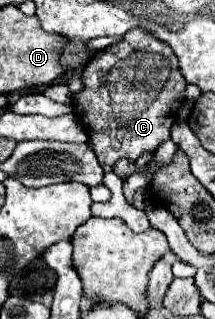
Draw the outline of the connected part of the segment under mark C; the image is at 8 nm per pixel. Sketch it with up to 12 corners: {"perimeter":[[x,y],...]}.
{"perimeter":[[132,29],[82,71],[72,107],[112,167],[170,139],[186,79]]}

